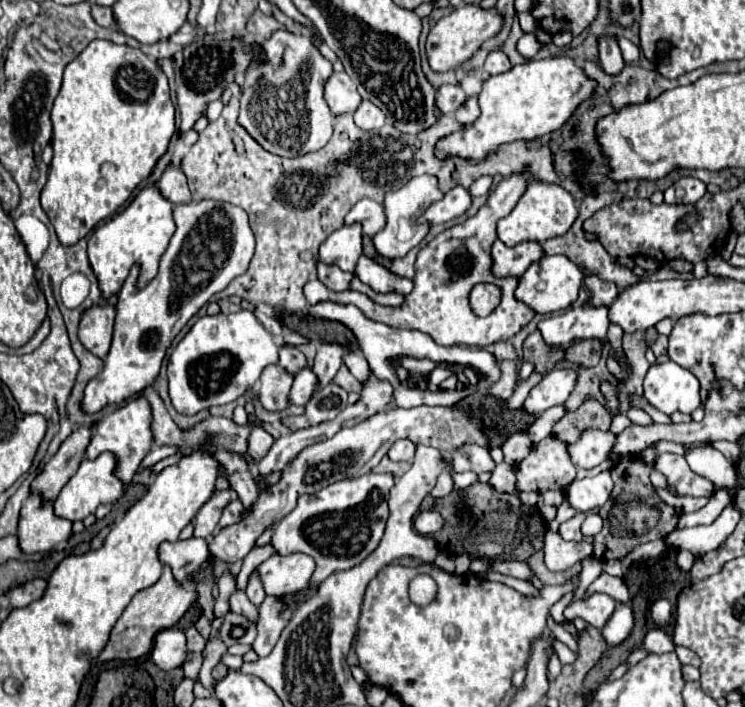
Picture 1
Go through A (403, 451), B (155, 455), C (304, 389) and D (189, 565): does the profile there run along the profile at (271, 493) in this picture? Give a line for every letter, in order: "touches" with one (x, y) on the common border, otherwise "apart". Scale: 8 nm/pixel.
A: touches (398, 440)
B: apart
C: apart
D: touches (207, 557)

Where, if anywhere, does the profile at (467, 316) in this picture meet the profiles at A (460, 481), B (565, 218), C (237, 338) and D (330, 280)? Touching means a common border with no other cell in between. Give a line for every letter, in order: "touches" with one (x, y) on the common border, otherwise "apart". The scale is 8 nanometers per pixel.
A: apart
B: touches (513, 207)
C: apart
D: touches (329, 288)

